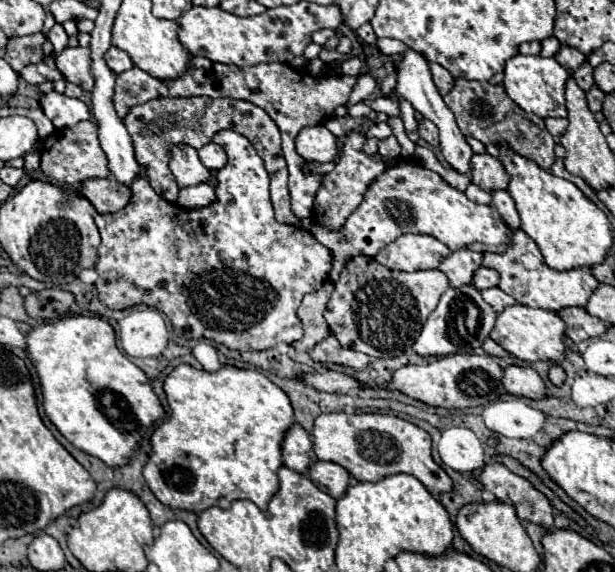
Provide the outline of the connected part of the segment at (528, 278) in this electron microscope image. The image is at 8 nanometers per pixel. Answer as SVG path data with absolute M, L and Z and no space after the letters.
M513 230L507 250L501 254L487 252L485 260L483 260L485 268L493 268L499 272L499 288L503 292L507 292L509 296L513 296L519 304L525 304L531 308L543 308L543 310L551 310L551 312L557 312L567 306L583 308L587 304L591 292L599 286L599 282L595 280L595 276L591 274L589 268L571 268L565 272L557 272L553 268L545 268L543 260L535 268L529 268L529 264L525 264L525 258L529 254L533 256L533 260L541 260L541 252L539 252L537 244L533 244L533 240L529 240L529 236L525 232Z

